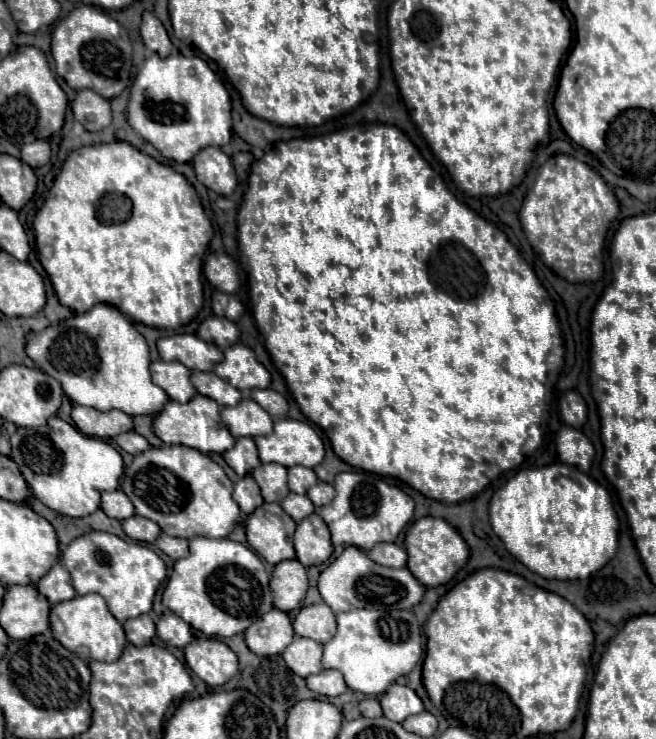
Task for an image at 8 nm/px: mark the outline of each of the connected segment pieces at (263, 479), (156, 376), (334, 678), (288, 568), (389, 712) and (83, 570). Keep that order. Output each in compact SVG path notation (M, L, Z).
M259 464L251 476L257 480L265 502L281 502L289 494L287 468L281 464Z
M157 360L151 364L153 382L161 386L167 392L167 396L175 402L187 402L197 394L189 376L191 376L191 370L175 360L173 362Z
M321 670L319 674L311 674L307 676L307 686L323 696L339 696L347 690L347 684L339 670Z
M283 560L275 566L273 578L269 582L273 594L273 606L291 612L295 610L307 594L307 568L299 560Z
M391 684L391 688L385 694L381 694L379 702L383 714L395 722L403 722L407 716L423 712L421 698L409 686L403 684Z
M89 532L75 538L69 546L65 546L61 562L69 570L77 594L101 594L119 622L149 612L157 588L167 576L165 562L151 548L127 542L109 532Z

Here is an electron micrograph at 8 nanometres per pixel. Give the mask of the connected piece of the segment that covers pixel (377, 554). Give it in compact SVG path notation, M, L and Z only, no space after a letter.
M377 544L373 550L367 552L367 556L371 560L375 560L381 566L389 566L389 568L401 568L407 564L407 552L401 544Z

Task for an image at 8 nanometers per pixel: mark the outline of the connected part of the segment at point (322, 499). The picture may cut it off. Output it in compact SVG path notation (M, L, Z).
M317 482L315 486L311 486L307 490L307 496L315 504L315 508L319 508L323 504L329 504L335 498L335 488L331 484L327 484L327 482Z

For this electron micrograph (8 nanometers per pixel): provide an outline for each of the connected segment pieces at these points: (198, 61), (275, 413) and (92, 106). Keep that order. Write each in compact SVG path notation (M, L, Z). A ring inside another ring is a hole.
M149 54L139 68L135 82L129 92L129 104L125 108L127 122L133 130L137 130L149 144L153 144L163 156L175 162L191 162L195 154L205 146L225 146L232 138L231 100L217 78L217 74L209 68L209 64L199 56L183 56L183 54L169 54L161 58L159 54Z
M265 388L265 390L251 390L249 394L263 410L267 410L273 418L283 418L287 416L287 400L283 394L271 390L271 388Z
M85 88L77 92L77 98L71 104L75 118L85 124L85 128L89 132L97 132L103 130L105 126L111 124L111 108L109 108L109 100L105 100L103 96L99 96L97 92Z

